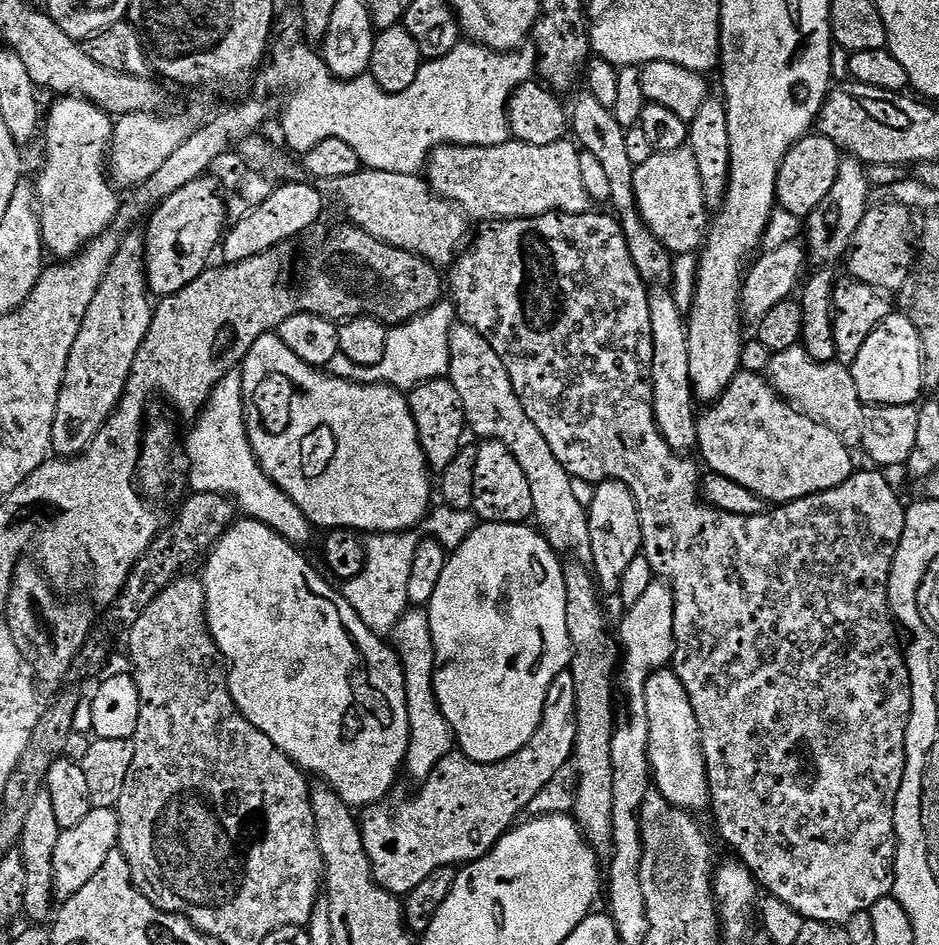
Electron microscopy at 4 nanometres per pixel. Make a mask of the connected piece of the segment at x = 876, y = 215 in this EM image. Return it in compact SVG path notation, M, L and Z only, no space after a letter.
M894 203L871 205L858 225L858 231L854 233L854 242L850 242L848 247L847 275L858 282L866 282L885 294L898 294L902 286L906 286L906 278L910 278L914 270L912 216L913 213L906 205Z

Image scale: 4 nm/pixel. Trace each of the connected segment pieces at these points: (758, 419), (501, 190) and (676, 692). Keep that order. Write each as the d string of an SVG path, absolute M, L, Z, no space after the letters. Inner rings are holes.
M737 372L736 377L730 382L730 386L726 389L717 400L711 401L710 406L696 421L696 443L698 452L704 455L704 460L709 465L711 471L722 474L726 478L734 478L734 482L738 482L738 486L746 486L746 490L750 490L754 494L758 494L766 502L773 505L791 504L793 500L804 500L808 496L813 496L819 492L825 492L831 488L842 486L842 482L846 482L852 477L854 465L852 465L853 453L843 444L842 438L834 434L832 429L828 429L822 421L816 420L814 417L806 416L796 407L793 407L787 400L776 392L775 388L769 383L761 373L758 372Z
M515 138L494 146L443 144L429 156L426 179L432 191L476 222L541 216L547 212L578 214L589 211L594 204L590 194L586 194L586 186L582 186L577 145L568 138L550 146L530 146Z
M671 667L653 672L646 682L646 718L650 726L648 765L652 767L655 791L663 794L674 806L700 814L710 804L708 767L700 745L700 727L694 706L686 694L686 686Z

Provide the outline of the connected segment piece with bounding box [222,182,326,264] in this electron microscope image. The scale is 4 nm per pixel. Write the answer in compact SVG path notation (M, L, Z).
M284 182L273 187L270 198L262 202L246 218L235 221L227 229L222 241L222 257L225 264L237 264L246 262L246 258L261 256L280 244L292 242L295 236L303 234L307 228L312 228L320 220L324 212L326 197L315 183L304 184L305 182Z

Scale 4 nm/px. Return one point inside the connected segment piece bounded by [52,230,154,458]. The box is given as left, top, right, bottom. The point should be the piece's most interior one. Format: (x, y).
(100, 361)

